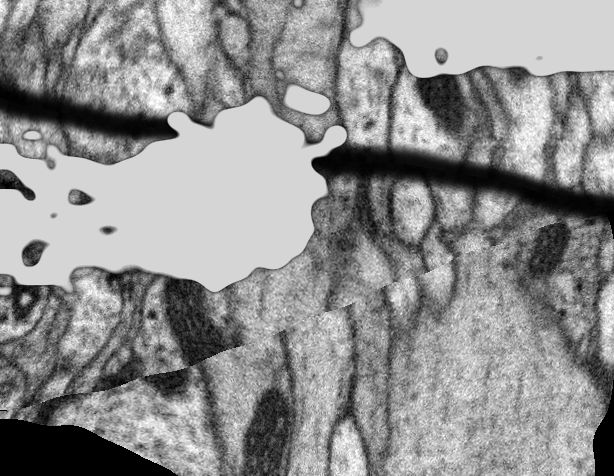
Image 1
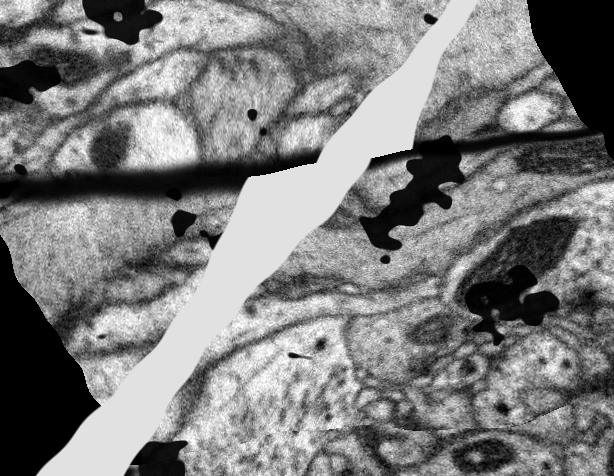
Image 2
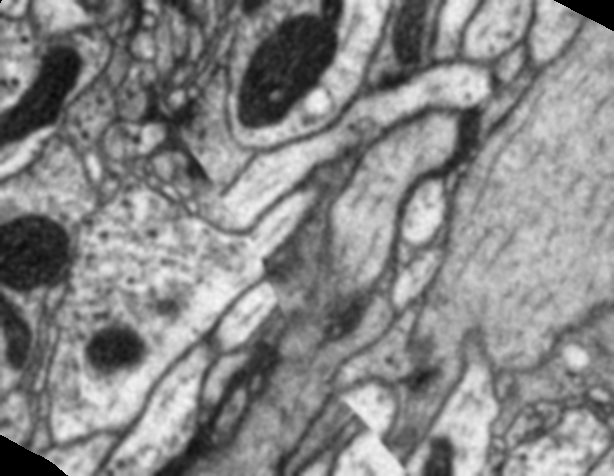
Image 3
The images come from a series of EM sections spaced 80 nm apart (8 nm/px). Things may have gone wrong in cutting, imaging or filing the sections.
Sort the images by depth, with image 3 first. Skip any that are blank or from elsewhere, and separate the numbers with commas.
3, 2, 1

